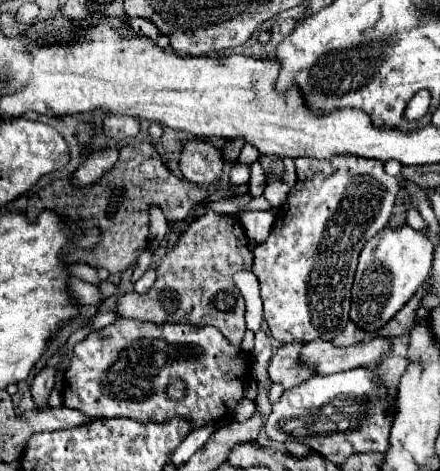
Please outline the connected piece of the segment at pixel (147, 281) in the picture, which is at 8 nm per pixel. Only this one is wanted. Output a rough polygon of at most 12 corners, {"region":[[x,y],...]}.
{"region":[[154,269],[146,273],[134,283],[138,293],[146,293],[156,279]]}

